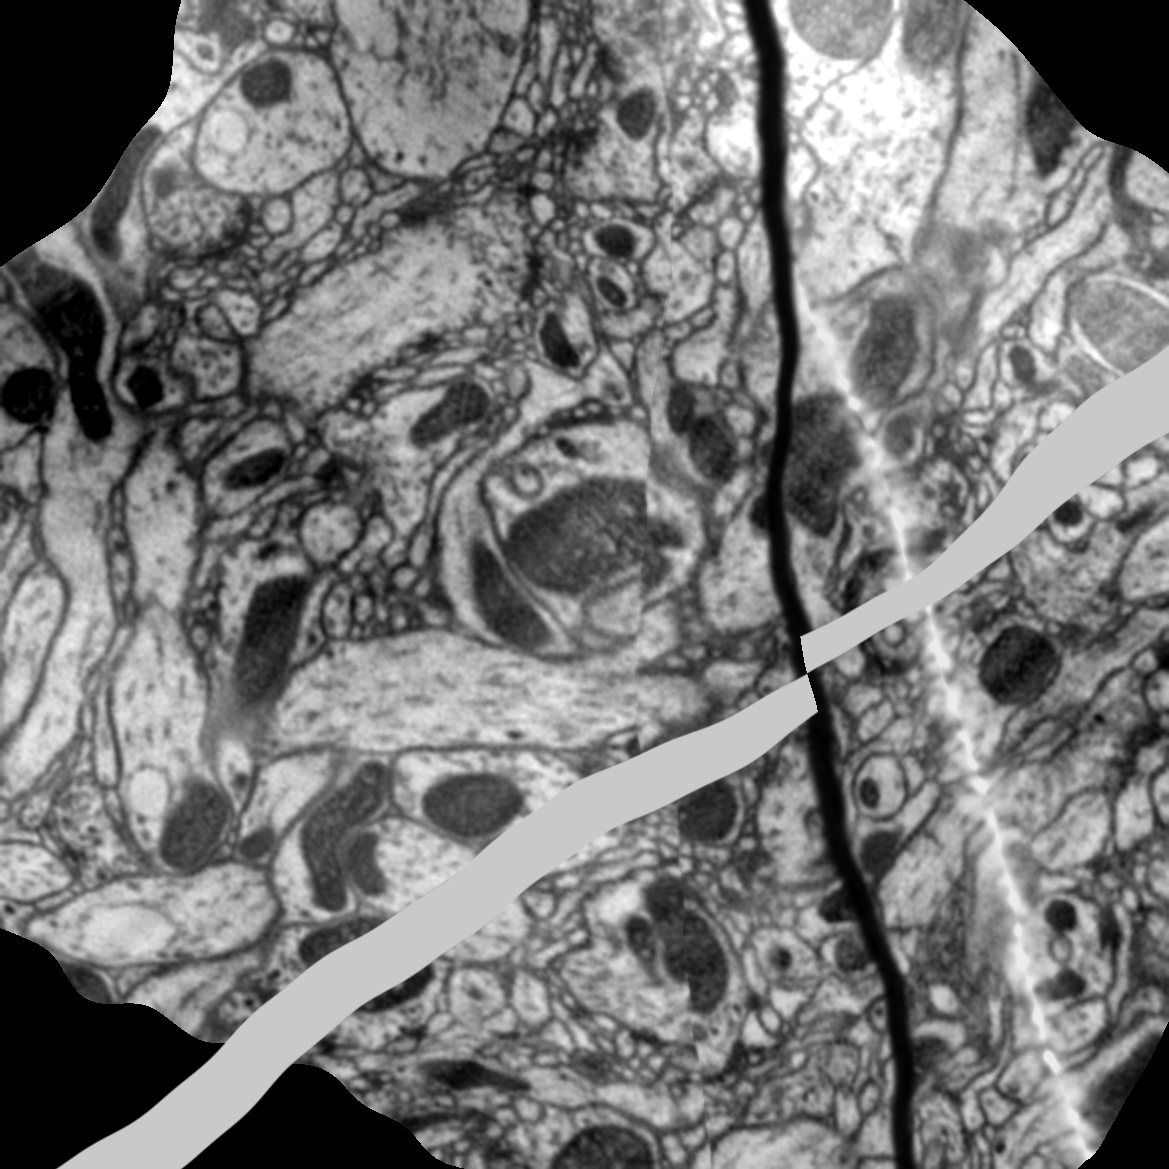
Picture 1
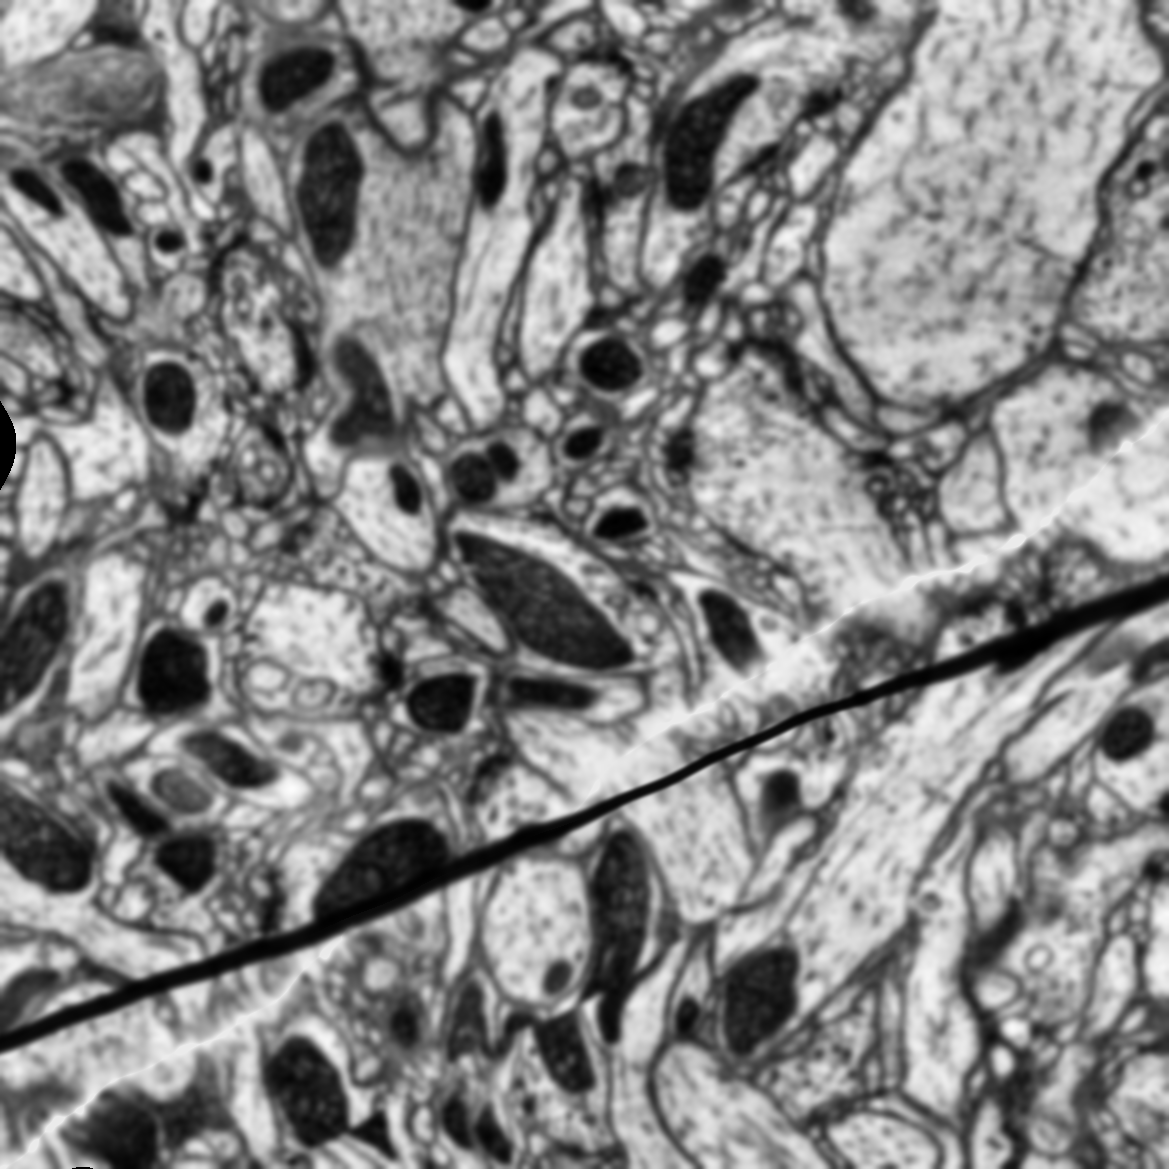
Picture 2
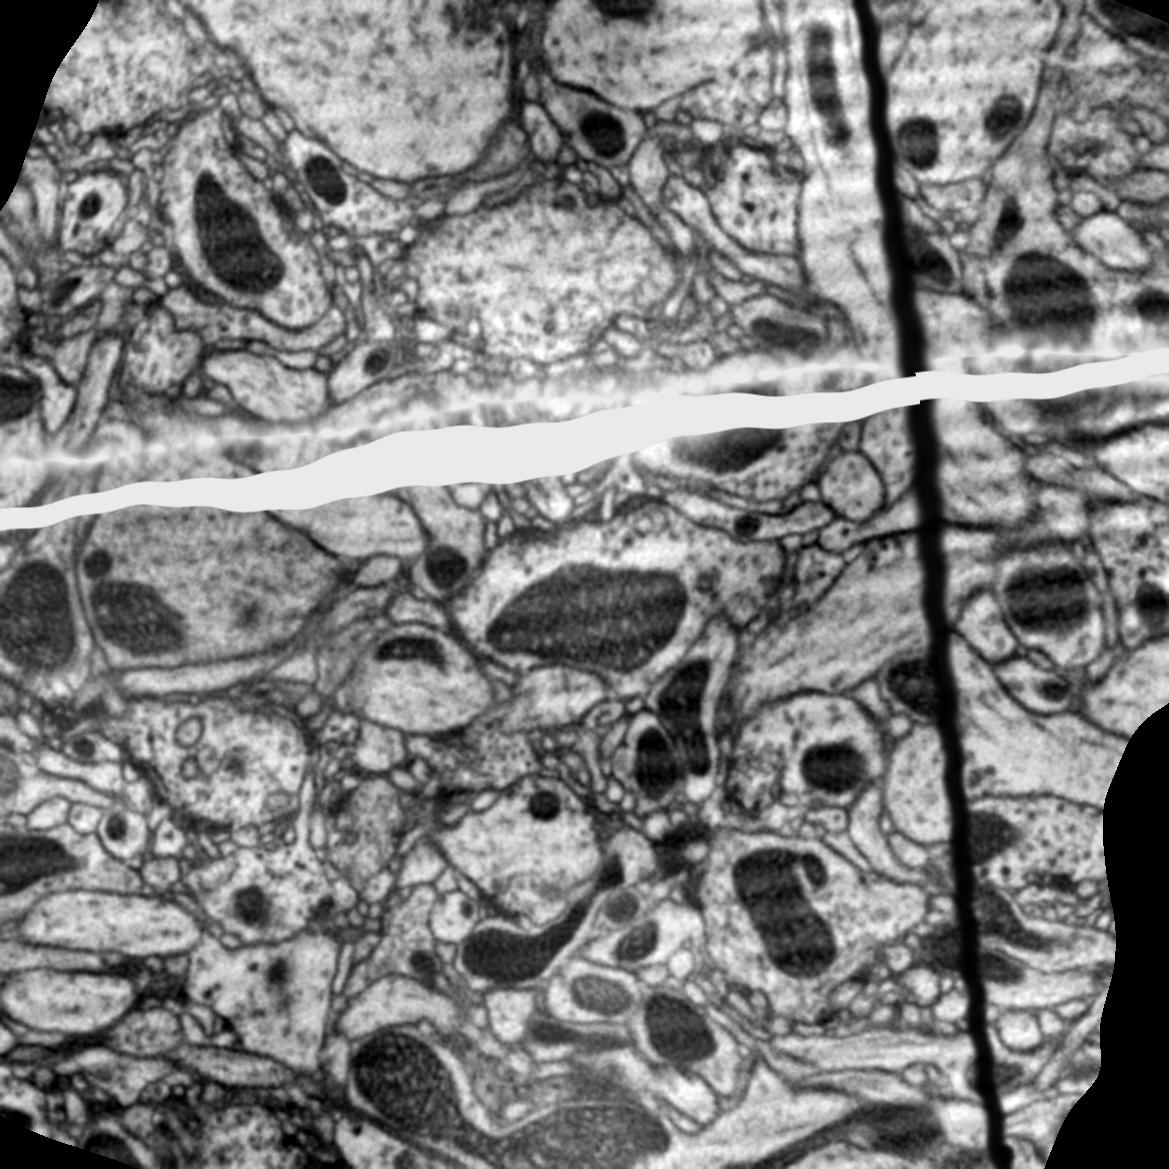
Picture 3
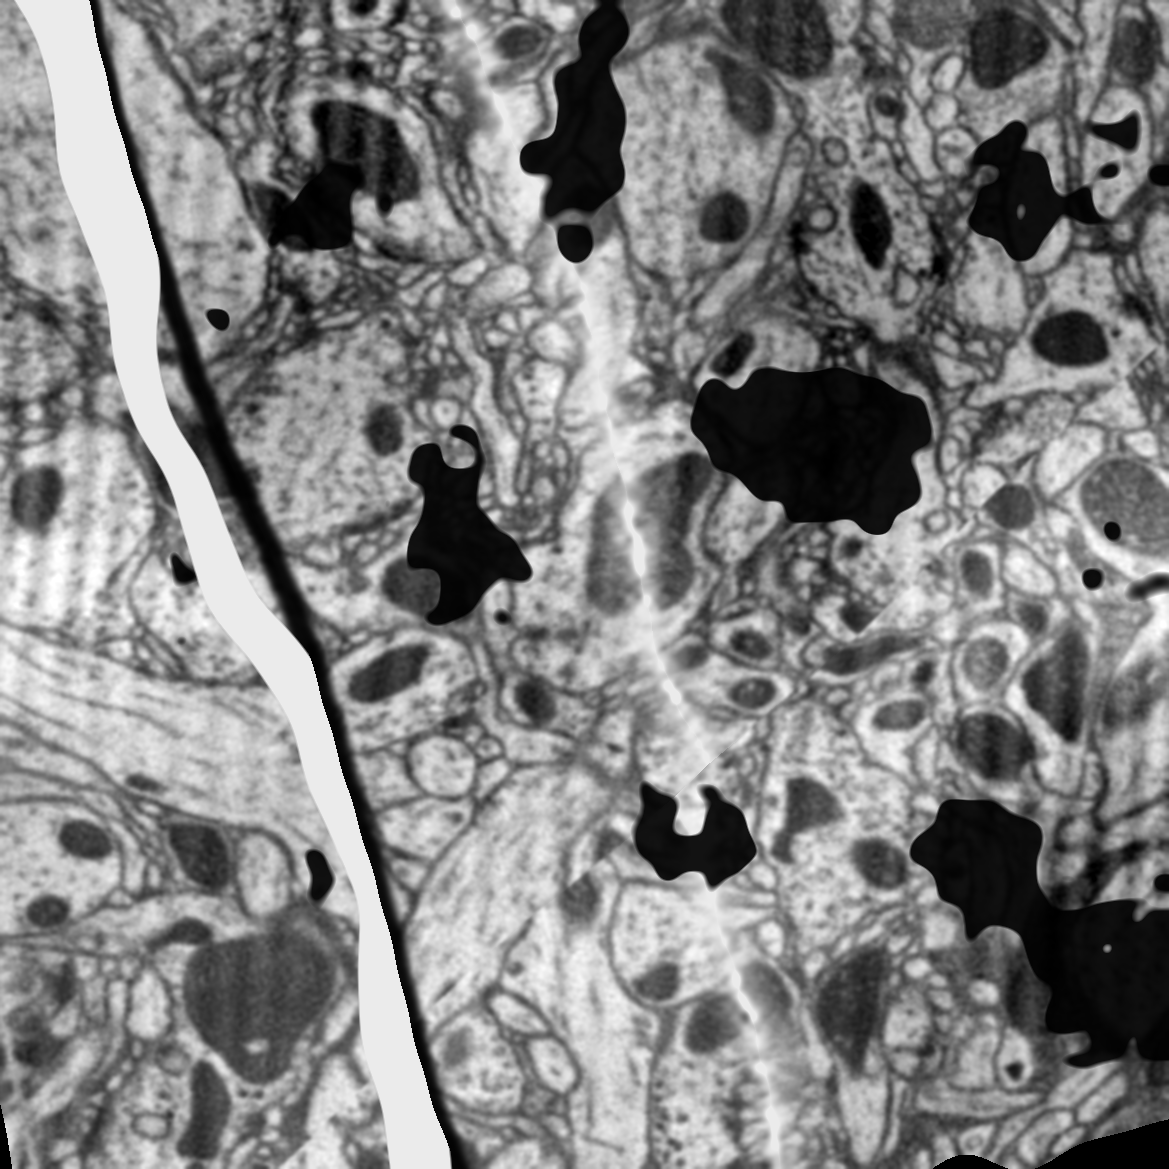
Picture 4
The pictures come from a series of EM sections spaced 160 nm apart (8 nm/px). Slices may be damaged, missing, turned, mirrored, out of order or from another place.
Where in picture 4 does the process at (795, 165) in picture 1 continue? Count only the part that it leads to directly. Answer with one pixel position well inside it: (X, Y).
(535, 0)

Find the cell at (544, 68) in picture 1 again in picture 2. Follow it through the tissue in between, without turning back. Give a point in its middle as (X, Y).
(819, 154)

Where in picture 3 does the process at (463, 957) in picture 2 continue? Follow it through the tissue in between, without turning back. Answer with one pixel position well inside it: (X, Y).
(864, 812)

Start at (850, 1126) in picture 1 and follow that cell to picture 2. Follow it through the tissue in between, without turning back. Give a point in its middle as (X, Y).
(135, 901)

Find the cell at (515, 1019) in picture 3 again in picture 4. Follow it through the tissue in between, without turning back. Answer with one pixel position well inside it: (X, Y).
(1020, 571)

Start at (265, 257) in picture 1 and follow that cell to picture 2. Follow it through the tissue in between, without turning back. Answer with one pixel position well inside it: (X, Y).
(969, 498)

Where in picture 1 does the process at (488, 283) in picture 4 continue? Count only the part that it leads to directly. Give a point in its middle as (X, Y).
(622, 239)

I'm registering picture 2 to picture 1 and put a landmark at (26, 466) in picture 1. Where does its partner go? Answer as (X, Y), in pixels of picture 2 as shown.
(1074, 786)

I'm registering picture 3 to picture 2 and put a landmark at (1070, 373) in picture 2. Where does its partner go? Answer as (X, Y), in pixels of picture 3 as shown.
(546, 9)

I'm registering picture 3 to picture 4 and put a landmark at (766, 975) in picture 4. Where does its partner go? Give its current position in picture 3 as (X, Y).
(942, 864)

